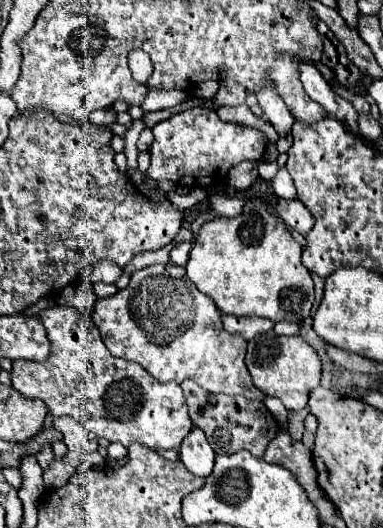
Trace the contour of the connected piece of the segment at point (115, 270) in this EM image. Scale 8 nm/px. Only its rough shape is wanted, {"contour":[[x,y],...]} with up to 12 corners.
{"contour":[[96,263],[90,281],[114,283],[122,269],[114,263]]}

